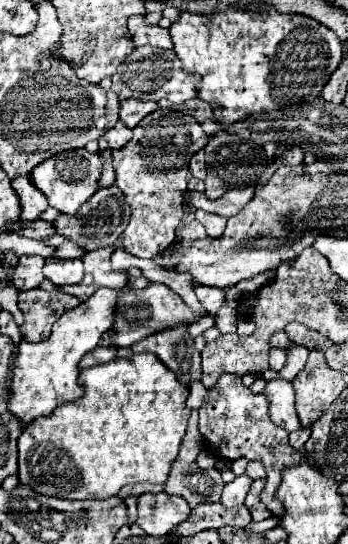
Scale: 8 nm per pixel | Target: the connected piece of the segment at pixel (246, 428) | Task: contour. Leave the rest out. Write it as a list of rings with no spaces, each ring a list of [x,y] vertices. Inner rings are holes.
[[[223,374],[217,384],[207,390],[205,402],[199,408],[199,432],[203,440],[207,440],[207,450],[219,458],[247,458],[247,460],[261,460],[267,470],[267,484],[261,492],[263,504],[277,516],[281,512],[279,502],[275,502],[275,490],[281,482],[281,472],[301,462],[301,454],[289,446],[289,432],[279,432],[269,420],[267,400],[263,394],[251,394],[249,388],[243,386],[241,376],[237,374]]]

